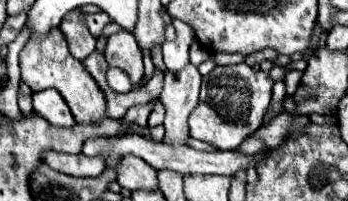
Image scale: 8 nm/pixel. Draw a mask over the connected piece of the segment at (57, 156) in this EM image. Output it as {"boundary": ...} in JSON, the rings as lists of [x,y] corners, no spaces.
{"boundary":[[[45,151],[45,163],[59,171],[67,173],[73,177],[99,177],[105,171],[105,157],[85,157],[83,153],[79,155],[69,155],[69,153],[57,153],[57,151]]]}

